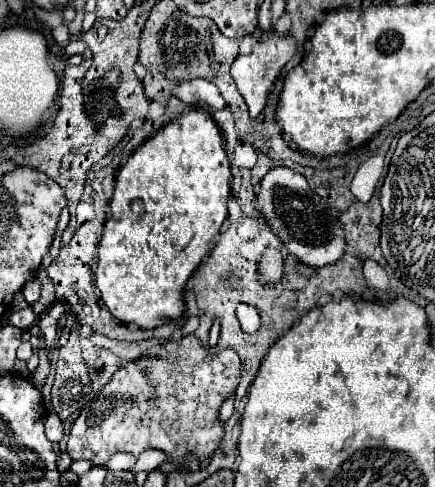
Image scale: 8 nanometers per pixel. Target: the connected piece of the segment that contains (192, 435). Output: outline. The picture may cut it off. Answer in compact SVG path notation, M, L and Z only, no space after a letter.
M188 334L188 336L180 338L180 340L170 340L170 342L166 342L164 354L154 356L154 358L152 358L152 356L144 356L144 358L132 360L132 362L124 364L120 370L114 372L112 380L90 400L90 404L86 404L86 408L84 408L84 410L80 412L80 416L74 420L74 424L72 424L72 428L70 428L70 438L68 438L68 450L66 450L66 452L70 454L72 460L90 460L94 466L104 464L104 462L106 462L112 454L116 454L116 452L130 452L130 454L138 456L138 454L140 454L142 450L146 450L146 448L160 448L160 450L164 450L164 452L168 454L168 460L170 460L170 462L182 462L188 452L196 454L198 460L202 462L206 456L210 456L210 454L216 450L218 442L222 440L222 434L224 434L224 432L222 432L222 422L218 420L218 410L220 410L222 400L228 398L228 396L236 390L236 386L238 386L238 382L240 382L240 372L242 372L242 364L240 364L238 354L236 354L232 348L224 348L222 352L212 352L212 348L204 346L202 340L198 340L194 334Z

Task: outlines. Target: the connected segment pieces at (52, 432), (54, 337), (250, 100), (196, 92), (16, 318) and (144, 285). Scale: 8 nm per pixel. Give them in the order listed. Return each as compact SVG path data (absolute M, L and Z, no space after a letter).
M50 412L48 418L46 418L46 438L52 442L52 444L58 444L62 440L62 422L58 418L56 412Z
M54 302L42 316L38 318L38 326L44 334L44 354L48 362L52 362L52 350L58 346L58 318L68 310L66 302Z
M266 32L250 54L240 54L232 62L232 78L236 80L238 92L244 96L244 100L248 104L250 118L256 118L262 112L262 108L266 104L266 96L268 96L276 76L286 66L286 62L292 60L294 54L296 54L296 40L292 36L280 36L276 32Z
M202 78L184 82L184 84L178 84L172 94L176 98L180 98L182 102L186 102L186 104L204 102L206 106L210 106L214 110L224 110L226 108L226 100L220 96L218 88L212 82L202 80Z
M26 306L26 308L18 310L18 312L14 312L14 314L10 316L10 320L8 320L8 322L10 322L12 326L20 328L20 330L28 330L28 328L36 322L36 316L34 316L32 306Z
M194 108L190 112L180 114L176 120L172 120L170 124L166 124L154 138L148 138L130 158L128 162L120 168L118 176L116 176L116 188L110 200L110 210L112 216L110 220L104 224L104 232L98 244L98 270L94 274L94 282L96 288L100 290L100 298L104 302L104 306L110 310L110 314L124 322L124 324L136 324L140 328L156 328L168 320L178 320L184 314L184 288L188 278L192 276L192 272L200 266L202 258L208 254L210 250L210 242L220 234L222 222L226 220L226 204L230 198L230 190L232 190L232 174L230 174L230 160L228 154L224 150L222 144L222 136L220 136L220 128L214 122L214 118L210 116L210 112L202 110L202 108Z

